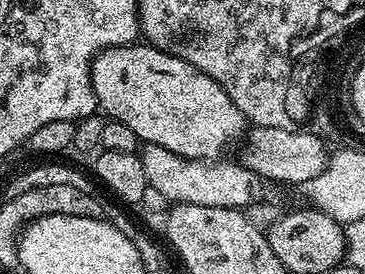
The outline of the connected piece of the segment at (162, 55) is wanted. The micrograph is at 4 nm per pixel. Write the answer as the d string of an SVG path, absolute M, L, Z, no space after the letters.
M147 42L121 44L119 48L104 48L92 60L92 89L97 105L111 119L122 122L134 130L137 141L162 146L188 160L216 162L221 159L220 144L224 144L236 132L236 123L242 117L230 102L226 90L206 74L202 74L190 62L153 48Z

